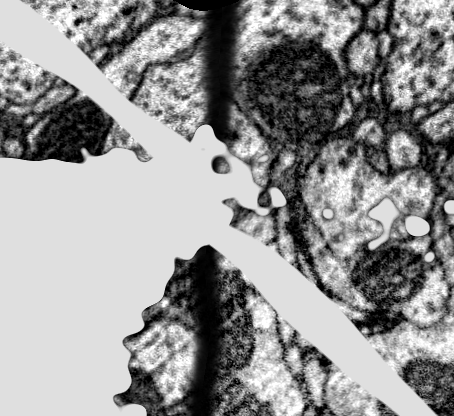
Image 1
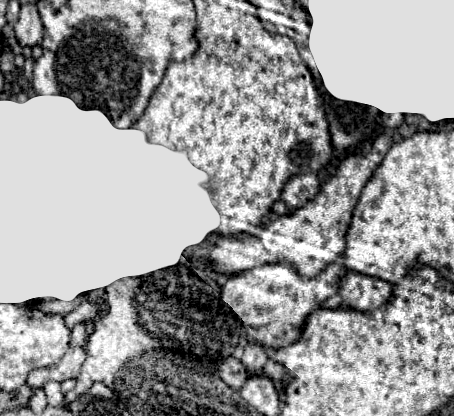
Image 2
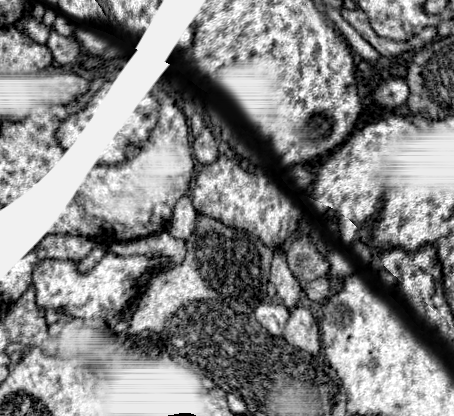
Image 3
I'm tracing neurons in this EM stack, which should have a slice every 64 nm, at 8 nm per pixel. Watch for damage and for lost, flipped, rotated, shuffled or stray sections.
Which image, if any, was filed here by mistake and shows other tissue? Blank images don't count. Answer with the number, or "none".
none

